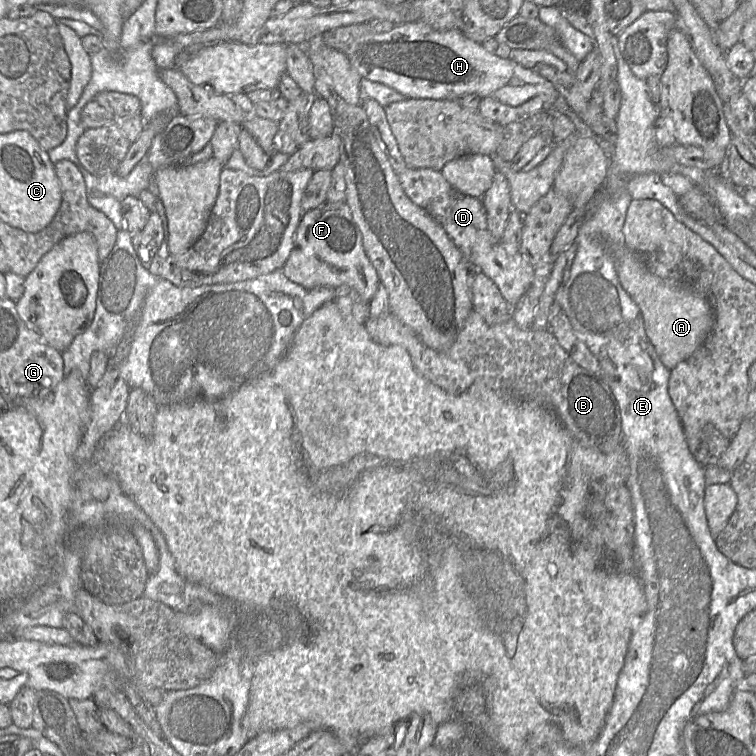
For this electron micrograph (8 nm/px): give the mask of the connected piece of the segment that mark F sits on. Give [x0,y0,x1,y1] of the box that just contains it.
[281,201,380,302]

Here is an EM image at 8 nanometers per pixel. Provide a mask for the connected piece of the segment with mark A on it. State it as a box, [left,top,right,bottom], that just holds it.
[612,245,714,370]

